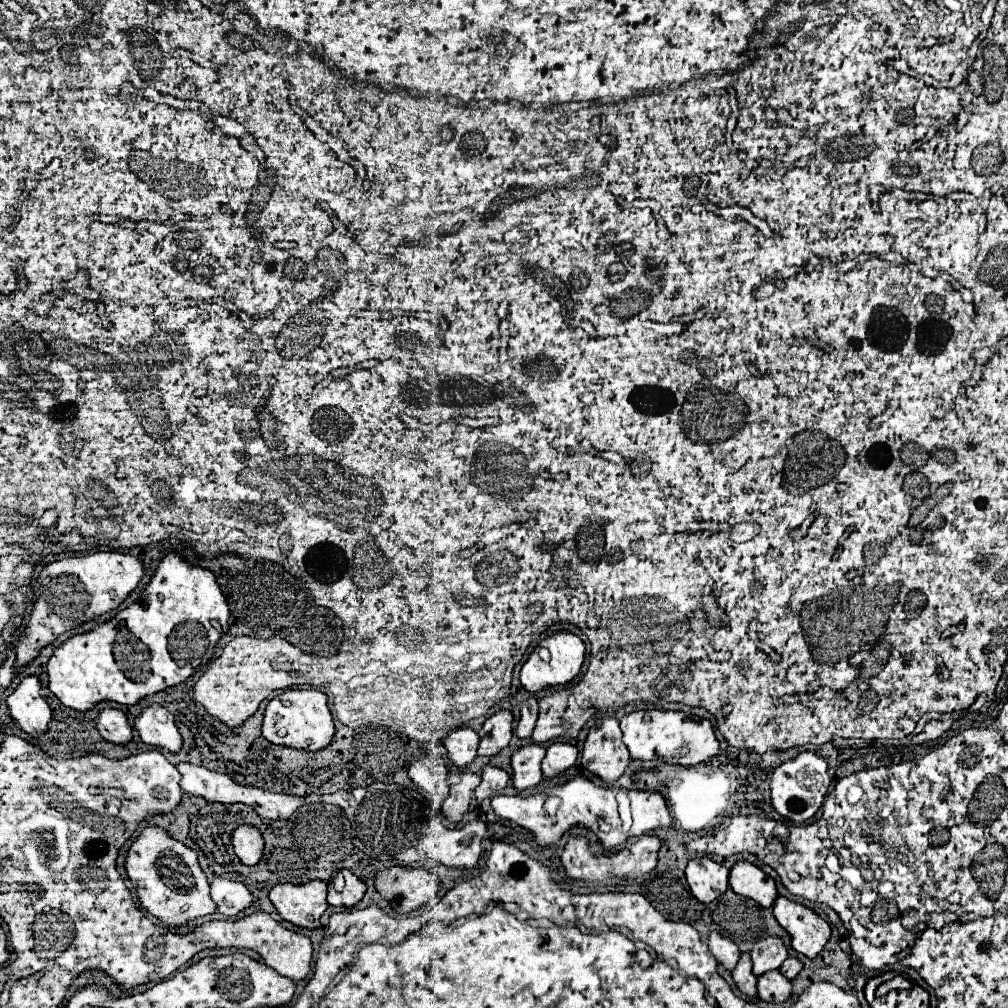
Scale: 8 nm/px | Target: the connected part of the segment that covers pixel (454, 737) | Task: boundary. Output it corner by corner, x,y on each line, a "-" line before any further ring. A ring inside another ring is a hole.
469,726
455,728
445,738
445,748
447,748
449,760
459,768
473,762
473,758
477,756
477,744
479,744
479,734

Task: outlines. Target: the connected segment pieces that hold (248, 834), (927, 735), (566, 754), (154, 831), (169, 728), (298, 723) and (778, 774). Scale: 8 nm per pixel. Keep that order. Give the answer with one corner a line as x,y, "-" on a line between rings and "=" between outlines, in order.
239,826
231,832
231,844
239,860
247,866
255,866
263,852
263,838
255,826
=
929,720
923,728
921,734
915,734
911,740
911,745
921,745
927,740
935,740
941,736
941,732
945,732
949,728
951,722
939,722
939,720
=
553,742
547,746
547,754
541,762
541,770
545,778
553,778
563,770
571,768
577,760
577,748
567,742
=
157,824
145,826
133,840
125,856
125,870
135,886
141,906
149,914
157,916
165,926
179,926
187,920
195,920
217,910
209,896
209,882
197,862
197,854
185,844
173,840
169,832
=
161,704
145,706
135,718
135,730
141,740
151,746
161,746
169,752
181,750
181,734
175,726
173,714
=
285,690
273,700
269,700
263,714
263,736
271,744
301,748
301,750
321,750
335,734
333,718
327,706
327,696
319,690
=
803,750
793,760
783,762
781,766
777,766
773,770
773,776
771,776
773,808
783,818
787,818
795,824
803,824
809,818
813,818
815,812
821,808
821,804
829,792
829,784
831,784
831,776
827,772
827,764
825,764
823,756
817,756
811,750

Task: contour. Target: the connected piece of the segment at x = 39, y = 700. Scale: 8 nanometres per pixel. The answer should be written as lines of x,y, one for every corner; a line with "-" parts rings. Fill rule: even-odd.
25,676
11,696
7,696
9,712
15,722
29,734
43,734
51,722
51,708
41,696
37,676

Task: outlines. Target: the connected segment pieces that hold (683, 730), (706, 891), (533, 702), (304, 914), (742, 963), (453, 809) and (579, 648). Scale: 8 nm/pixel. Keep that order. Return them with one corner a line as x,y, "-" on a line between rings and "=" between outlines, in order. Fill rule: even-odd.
635,710
621,718
621,732
623,742
635,760
667,760
673,764
693,766
699,762
707,762
709,758
717,756
719,740
715,738
713,726
709,720
693,720
685,712
679,710
-
687,746
687,754
677,756
677,750
=
693,858
685,868
687,884
699,902
711,902
729,886
729,868
711,858
=
535,696
527,698
527,700
523,702
523,706
521,706
521,718
519,718
517,730
515,730
515,734
517,734
519,738
529,738
529,736
531,736
531,732
533,732
533,728
535,728
537,712
539,712
537,698
535,698
=
309,880
303,884
277,884
271,888
269,898
283,920
303,926
317,928
321,914
327,910
327,882
=
743,952
743,954
741,954
741,958
739,958
737,966
733,968
731,976
733,976
737,988
739,988
745,996
749,996
749,998
757,996
757,992
755,992
757,978
755,978
753,972
751,972
751,956
749,956
749,952
=
461,770
461,772
451,772
447,776
447,780
449,780
449,796
445,798
441,812
449,822
457,824
457,822
461,822
463,814
467,812
473,790
475,790
475,786
479,786
481,776
475,772
469,772
469,770
=
569,630
549,634
541,640
541,646
551,652
551,660
543,662
539,654
529,654
519,676
519,682
527,692
539,692
571,682
579,674
585,658
583,640

